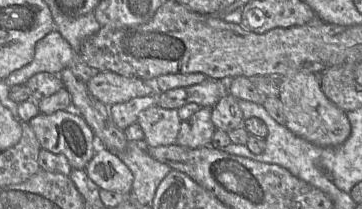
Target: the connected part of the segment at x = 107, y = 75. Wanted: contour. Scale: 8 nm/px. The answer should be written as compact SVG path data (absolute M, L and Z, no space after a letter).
M95 72L86 84L91 94L108 106L156 92L153 81L125 77L113 72Z

